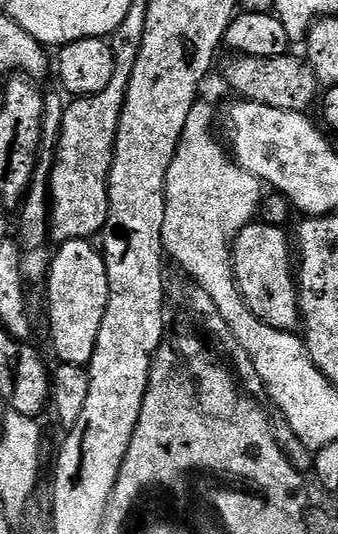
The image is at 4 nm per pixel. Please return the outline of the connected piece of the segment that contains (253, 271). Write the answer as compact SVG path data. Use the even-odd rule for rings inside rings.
M254 222L237 233L231 246L233 273L247 306L259 319L275 330L297 332L303 317L295 279L295 252L287 232L284 227Z

